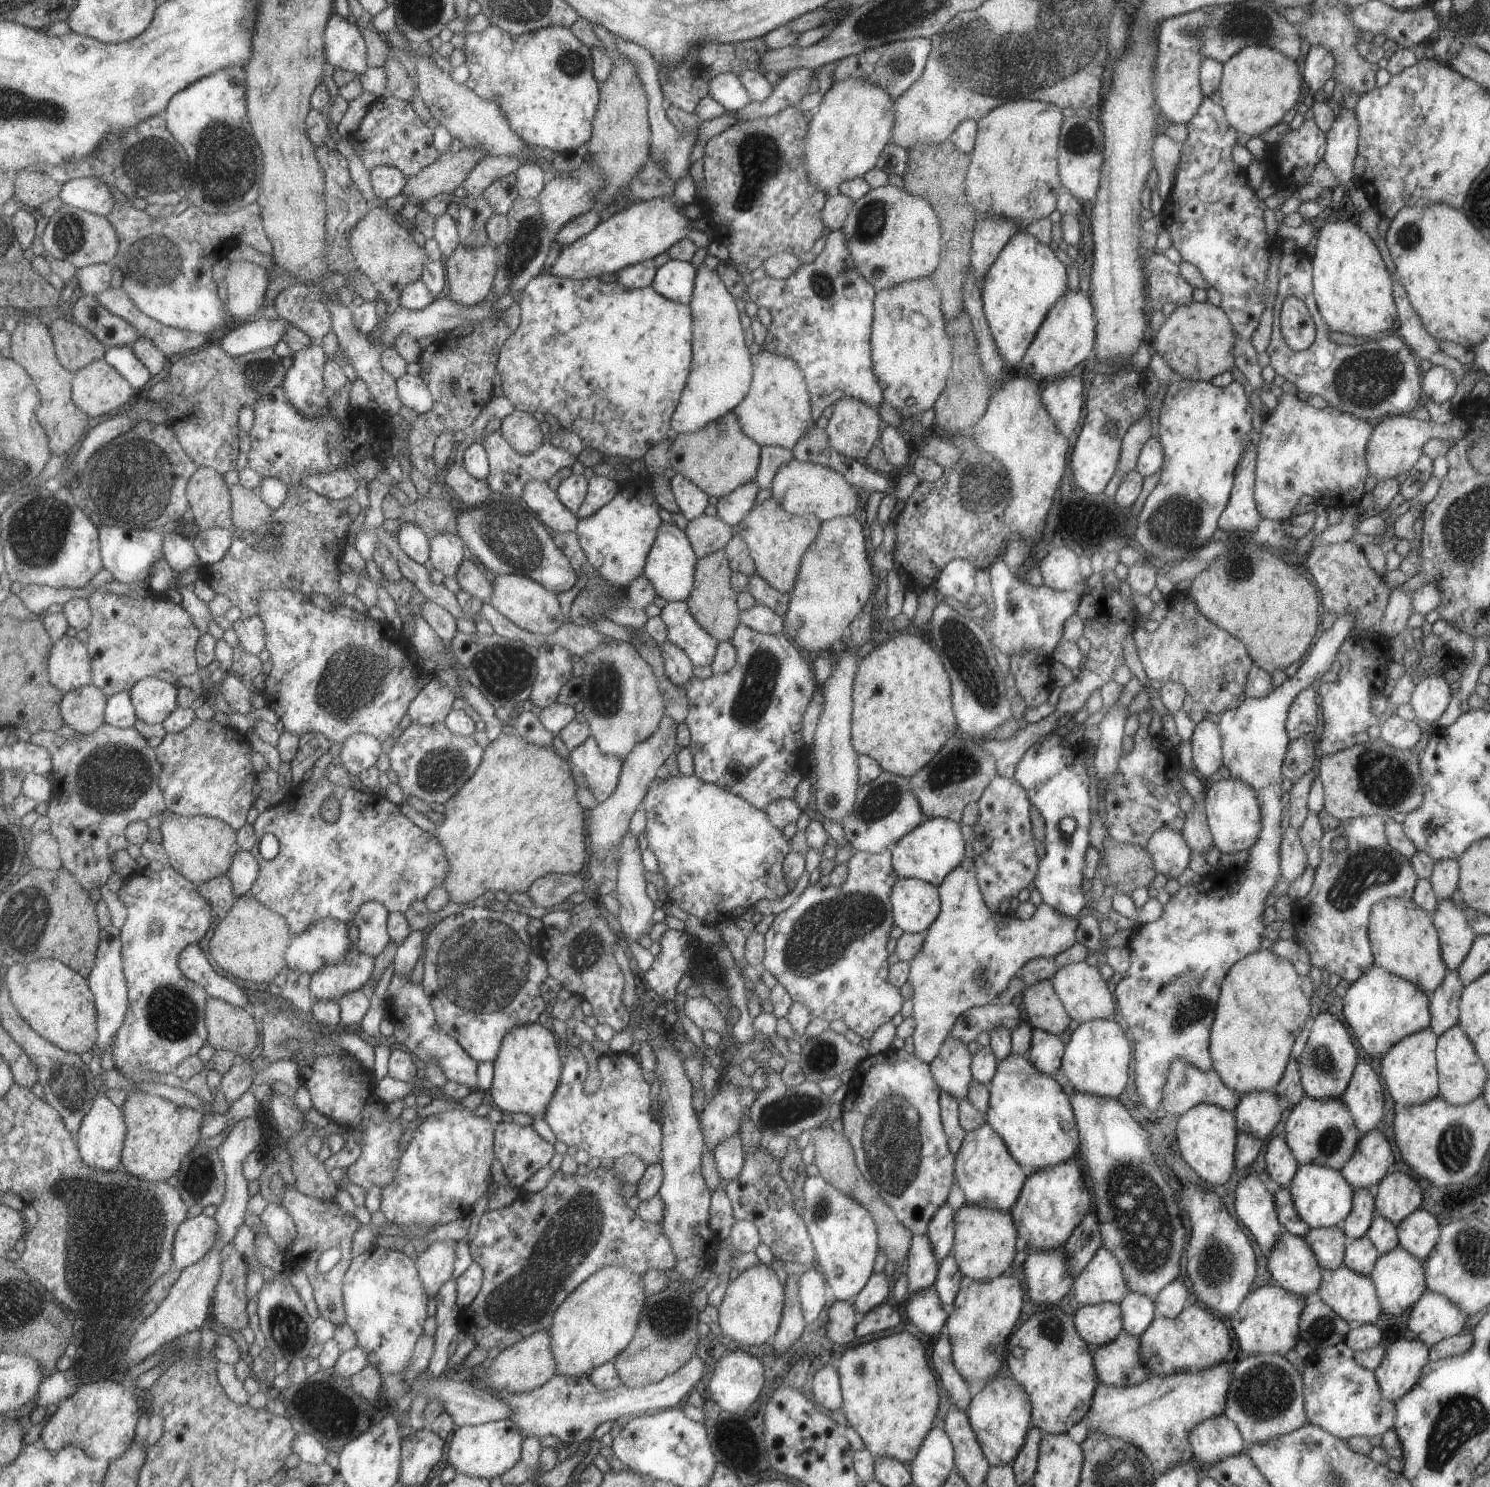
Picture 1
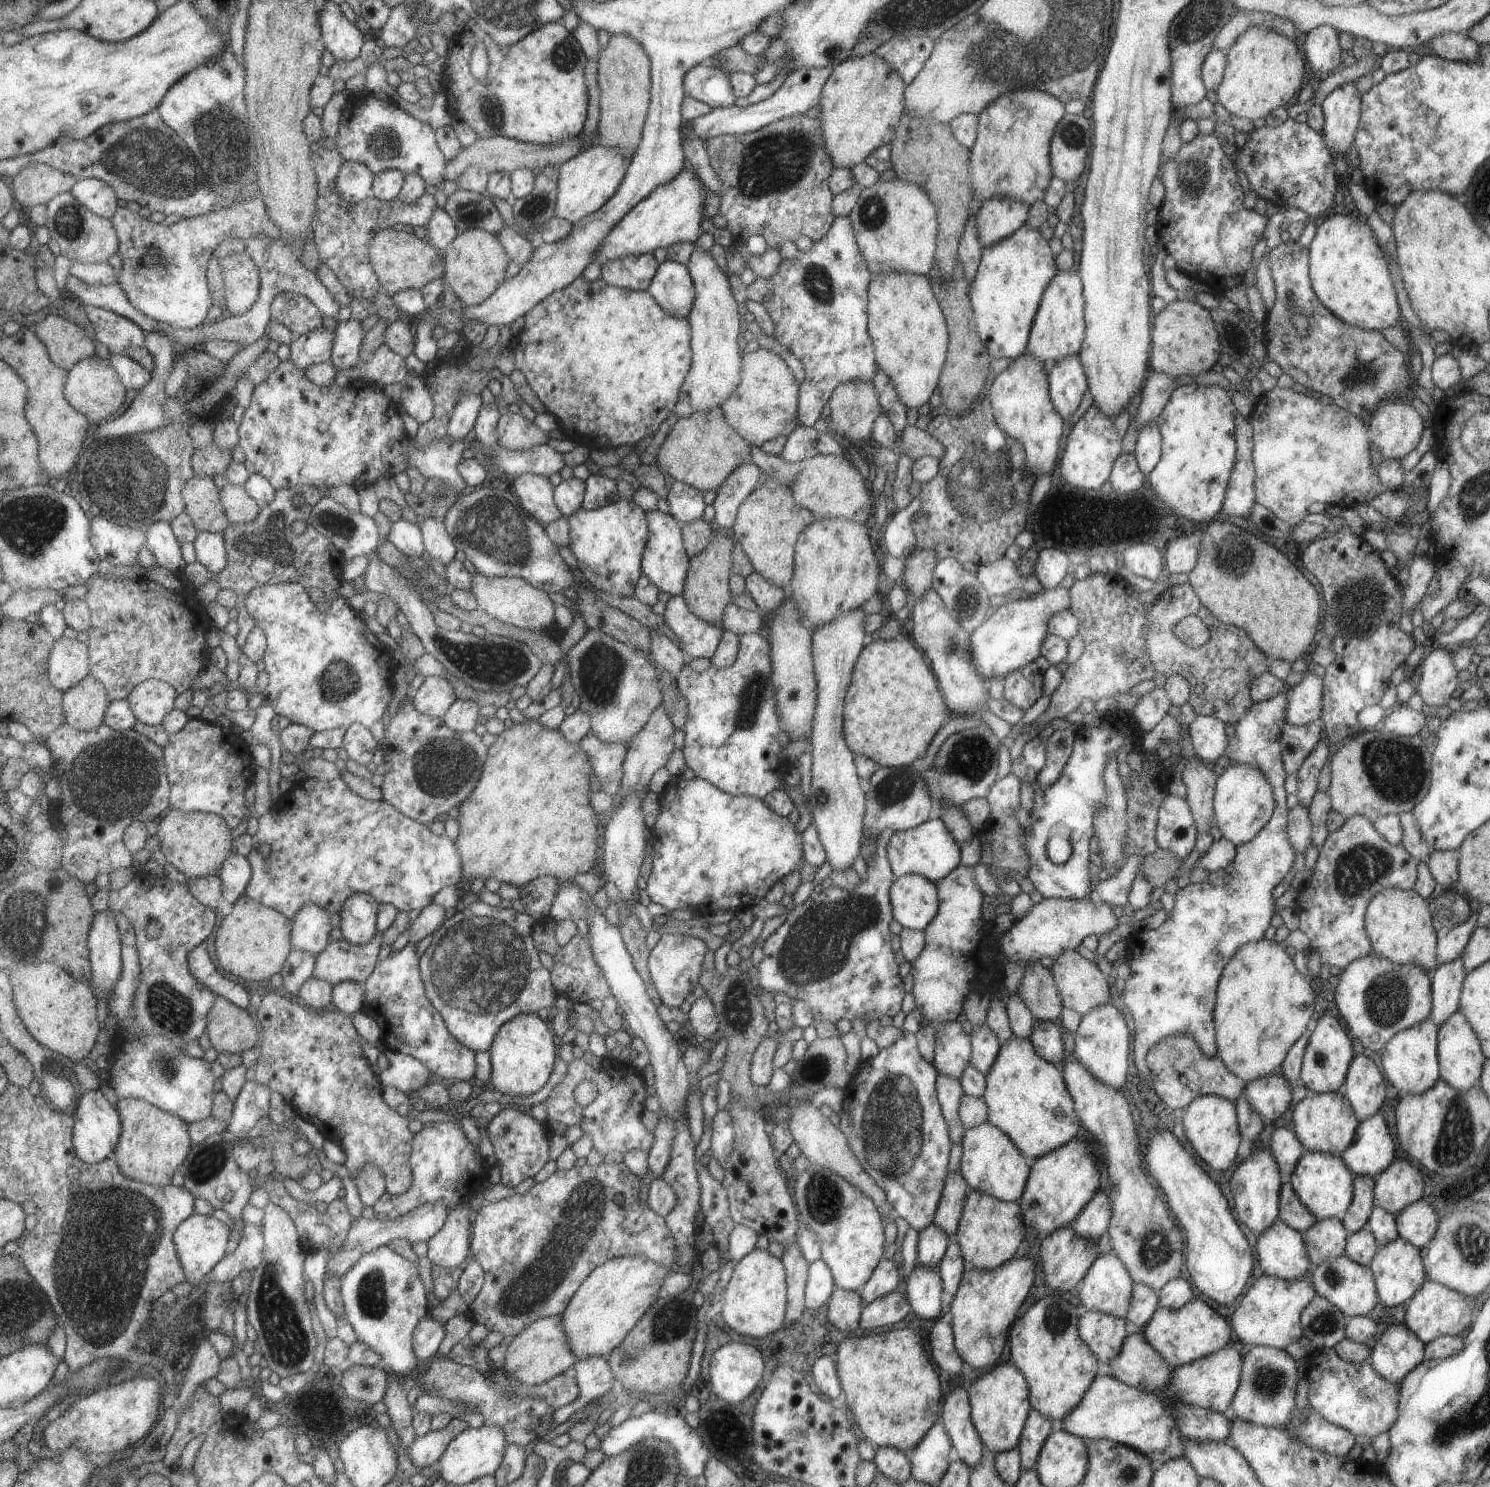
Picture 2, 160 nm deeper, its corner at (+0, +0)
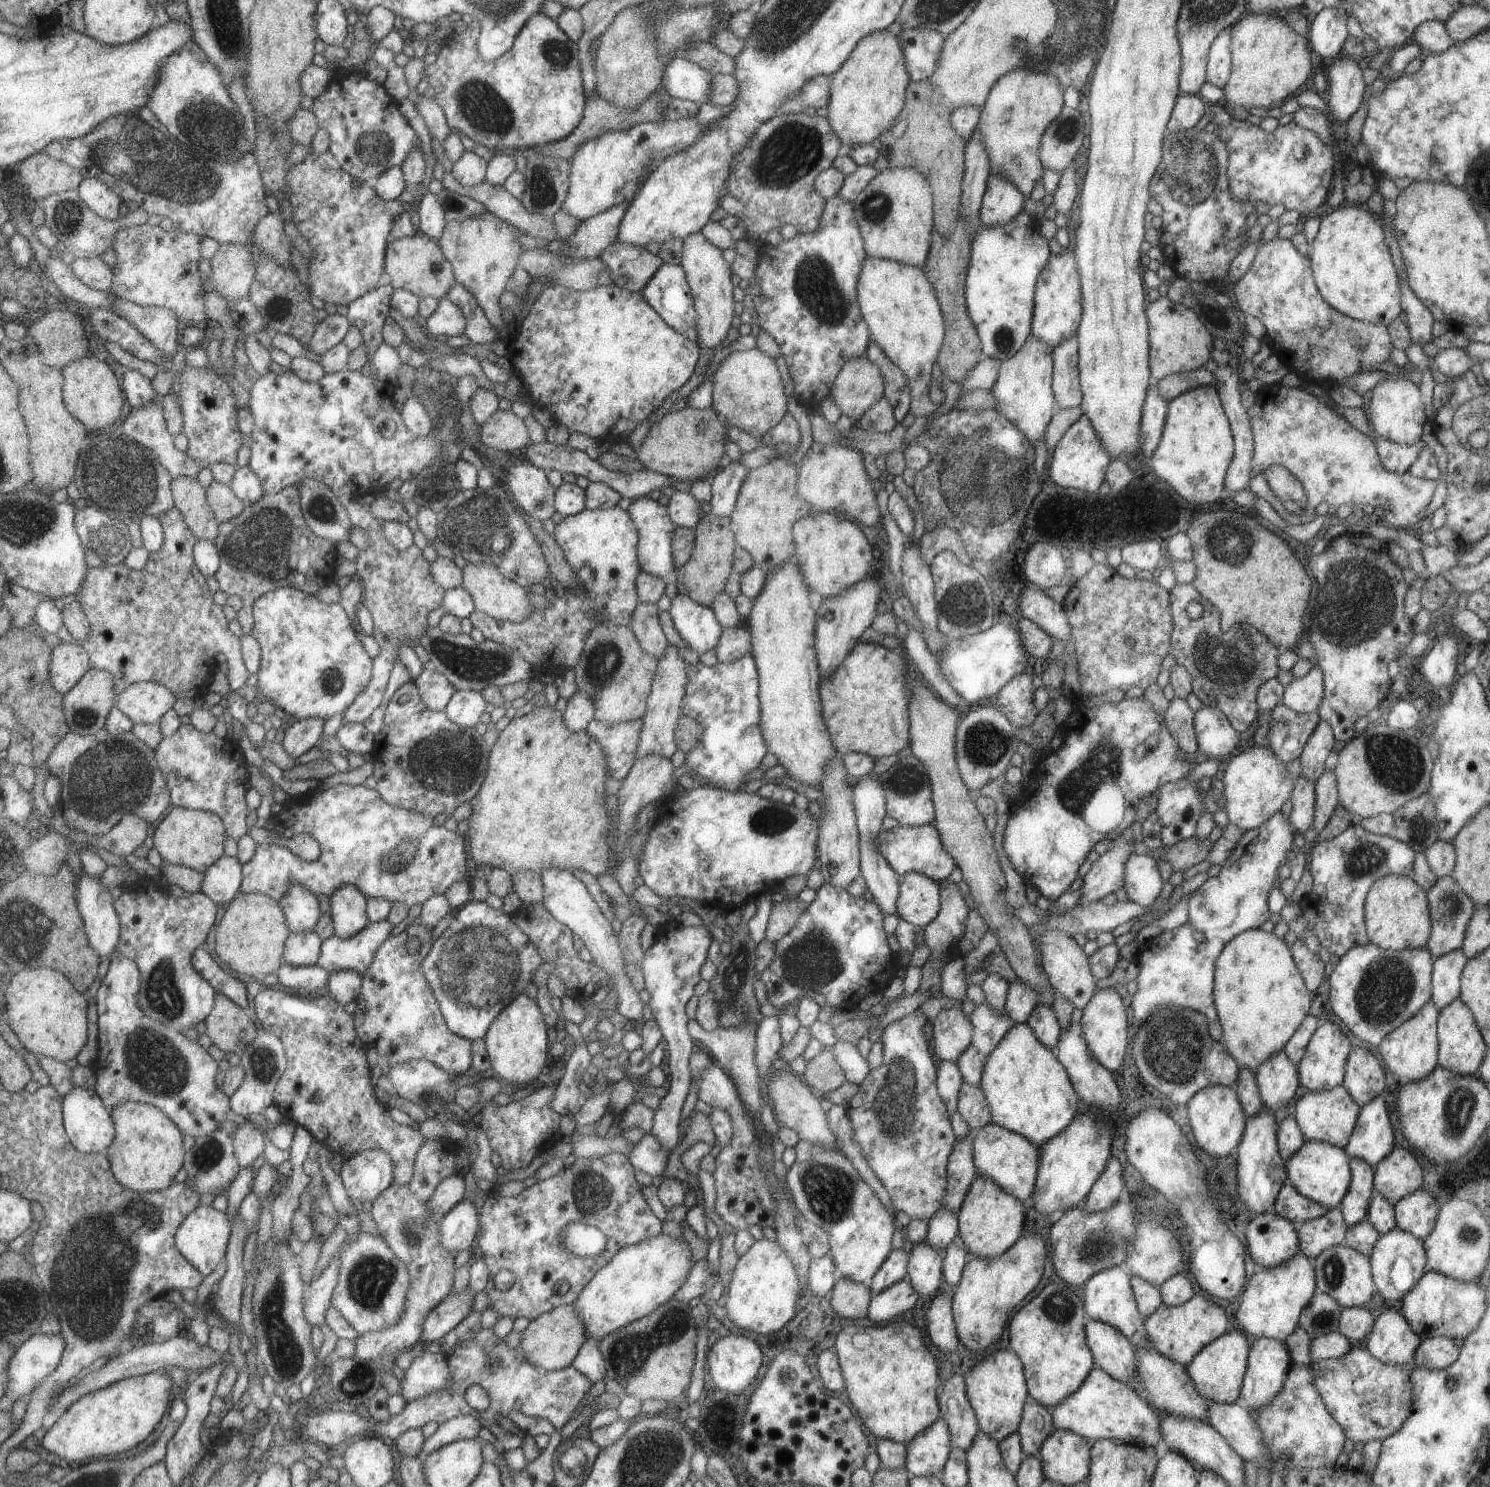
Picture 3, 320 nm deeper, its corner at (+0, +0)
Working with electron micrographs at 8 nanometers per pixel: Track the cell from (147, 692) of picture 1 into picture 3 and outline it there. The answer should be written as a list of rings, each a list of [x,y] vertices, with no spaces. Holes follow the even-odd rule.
[[[155,681],[133,683],[118,696],[116,705],[137,723],[159,723],[178,698],[168,686]]]

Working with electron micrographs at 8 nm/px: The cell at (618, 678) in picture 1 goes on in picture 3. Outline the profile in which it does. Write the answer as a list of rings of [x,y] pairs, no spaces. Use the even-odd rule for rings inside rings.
[[[611,622],[597,623],[584,640],[574,670],[576,690],[585,693],[594,704],[594,719],[607,725],[643,719],[646,711],[646,698],[650,693],[650,686],[657,659],[642,651],[640,644],[634,637],[630,627],[616,625]]]

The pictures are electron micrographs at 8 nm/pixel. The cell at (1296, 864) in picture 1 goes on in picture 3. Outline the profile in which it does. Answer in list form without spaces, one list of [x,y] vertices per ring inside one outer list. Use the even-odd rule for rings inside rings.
[[[1300,774],[1294,779],[1290,801],[1292,811],[1288,816],[1288,822],[1294,834],[1302,834],[1305,829],[1312,826],[1315,806],[1314,782]]]

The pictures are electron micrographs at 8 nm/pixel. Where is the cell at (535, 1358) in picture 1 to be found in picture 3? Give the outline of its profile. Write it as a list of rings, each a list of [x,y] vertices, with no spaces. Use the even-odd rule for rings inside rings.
[[[572,1303],[552,1308],[549,1312],[530,1320],[522,1333],[519,1348],[522,1350],[525,1360],[530,1362],[530,1365],[548,1371],[571,1365],[582,1342],[585,1342],[588,1337]]]

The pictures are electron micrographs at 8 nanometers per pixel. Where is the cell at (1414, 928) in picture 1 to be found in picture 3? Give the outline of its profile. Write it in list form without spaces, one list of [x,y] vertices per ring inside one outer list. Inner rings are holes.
[[[1385,875],[1367,891],[1363,902],[1364,923],[1369,943],[1400,951],[1426,944],[1430,935],[1430,912],[1426,892],[1407,875]]]

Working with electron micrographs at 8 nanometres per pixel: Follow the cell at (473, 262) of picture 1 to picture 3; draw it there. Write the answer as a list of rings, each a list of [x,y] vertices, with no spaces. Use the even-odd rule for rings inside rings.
[[[485,211],[460,221],[446,222],[442,235],[439,240],[436,240],[444,257],[451,264],[456,282],[463,285],[473,295],[477,304],[483,309],[487,321],[498,332],[505,332],[508,328],[502,319],[498,298],[518,266],[518,256],[523,250],[518,241],[519,234],[523,232],[489,211]]]

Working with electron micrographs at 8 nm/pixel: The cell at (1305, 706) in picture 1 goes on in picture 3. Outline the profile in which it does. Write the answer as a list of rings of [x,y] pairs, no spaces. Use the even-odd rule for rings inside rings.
[[[1313,665],[1304,676],[1284,686],[1281,704],[1298,713],[1315,713],[1323,696],[1322,678],[1322,670]]]

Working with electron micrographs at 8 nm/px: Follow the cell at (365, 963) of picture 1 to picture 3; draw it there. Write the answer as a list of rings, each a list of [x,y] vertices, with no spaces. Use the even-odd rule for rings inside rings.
[[[385,919],[381,922],[370,922],[355,937],[344,939],[335,934],[323,941],[318,963],[330,973],[356,970],[364,975],[381,945],[391,937],[393,928],[395,925]]]

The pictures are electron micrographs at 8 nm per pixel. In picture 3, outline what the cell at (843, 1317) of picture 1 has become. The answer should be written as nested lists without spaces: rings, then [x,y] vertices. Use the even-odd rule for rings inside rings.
[[[839,1277],[828,1295],[831,1308],[847,1323],[867,1317],[868,1304],[872,1297],[867,1283],[858,1283]]]

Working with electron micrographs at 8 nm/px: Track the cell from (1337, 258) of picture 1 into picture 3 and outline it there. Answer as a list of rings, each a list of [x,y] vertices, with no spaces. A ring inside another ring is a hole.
[[[1346,203],[1319,219],[1318,231],[1309,243],[1308,259],[1315,286],[1325,302],[1346,317],[1378,325],[1387,326],[1393,318],[1401,316],[1400,280],[1385,242],[1382,221],[1367,208]]]

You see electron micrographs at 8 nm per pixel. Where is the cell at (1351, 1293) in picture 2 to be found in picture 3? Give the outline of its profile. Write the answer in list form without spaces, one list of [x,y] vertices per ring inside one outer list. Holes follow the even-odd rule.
[[[1346,1244],[1330,1246],[1310,1261],[1314,1268],[1316,1290],[1328,1294],[1341,1308],[1363,1307],[1377,1291],[1371,1278],[1369,1257]]]

